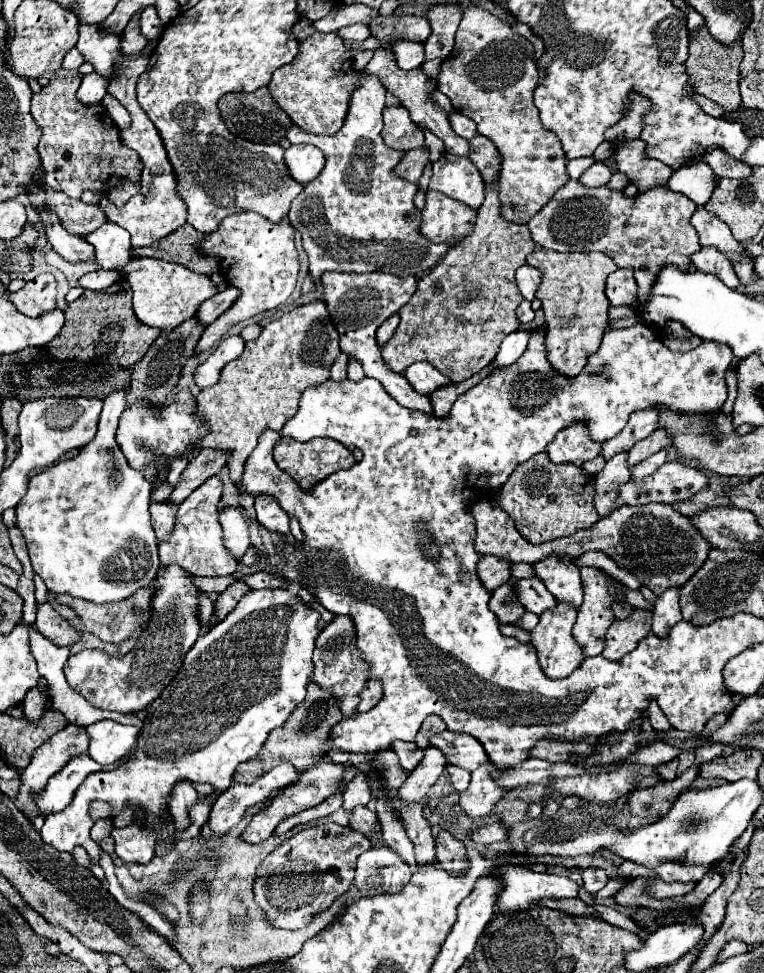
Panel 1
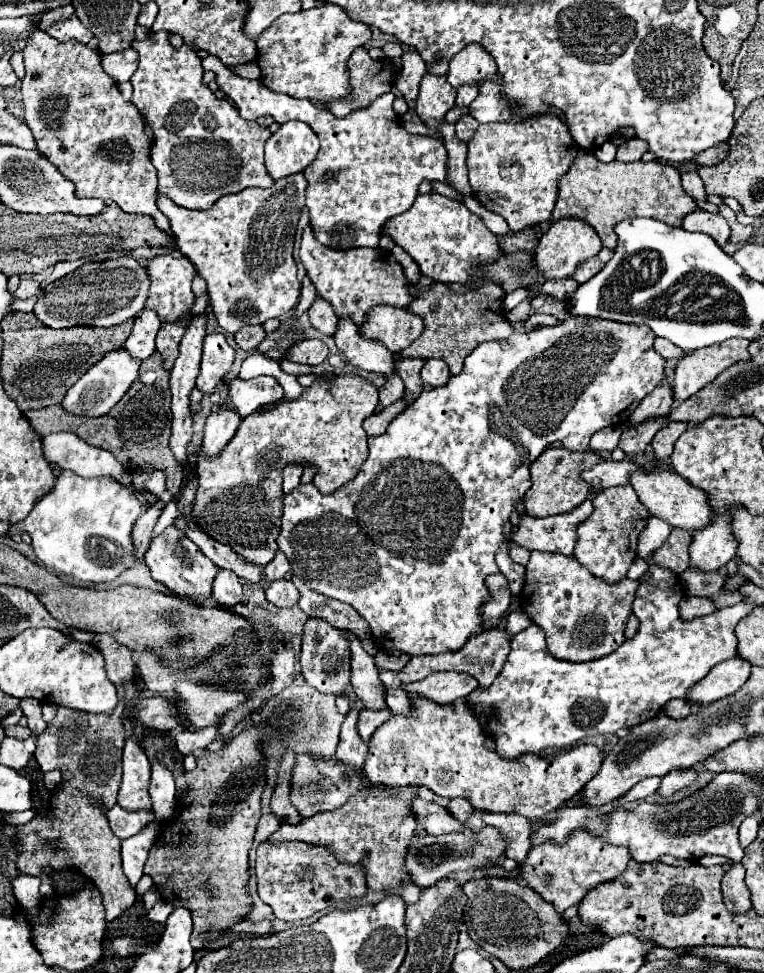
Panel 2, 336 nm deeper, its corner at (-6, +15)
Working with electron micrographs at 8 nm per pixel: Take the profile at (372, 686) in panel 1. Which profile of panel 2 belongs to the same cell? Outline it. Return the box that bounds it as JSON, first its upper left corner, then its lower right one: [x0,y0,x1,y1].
[398,628,510,688]

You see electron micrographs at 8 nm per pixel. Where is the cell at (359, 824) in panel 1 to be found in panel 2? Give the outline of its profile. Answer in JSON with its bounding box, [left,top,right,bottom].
[336,698,366,772]

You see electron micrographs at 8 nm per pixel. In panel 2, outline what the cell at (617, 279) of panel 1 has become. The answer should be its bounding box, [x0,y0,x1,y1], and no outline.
[572,248,612,284]

